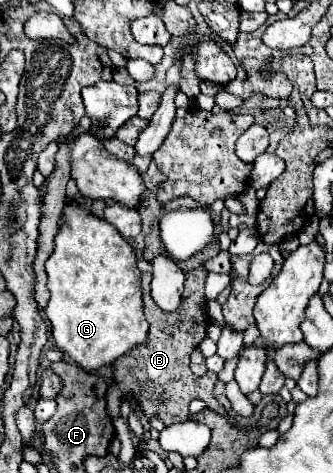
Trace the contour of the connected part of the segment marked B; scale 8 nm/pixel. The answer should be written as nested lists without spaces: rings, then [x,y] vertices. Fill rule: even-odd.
[[[196,268],[196,270],[186,274],[186,288],[184,288],[182,304],[172,314],[162,312],[154,304],[154,300],[150,296],[150,280],[152,280],[152,274],[144,272],[142,274],[142,290],[144,290],[144,314],[146,314],[146,320],[150,324],[148,338],[138,348],[132,348],[126,354],[126,360],[124,360],[124,356],[120,356],[120,360],[116,360],[112,364],[114,382],[106,392],[107,412],[115,421],[120,416],[120,406],[122,401],[126,399],[126,394],[133,394],[137,409],[144,413],[148,420],[153,416],[158,416],[164,422],[164,426],[170,426],[170,424],[189,419],[189,404],[196,396],[202,398],[210,408],[220,406],[212,394],[214,384],[216,384],[216,374],[206,374],[206,376],[198,378],[188,368],[188,358],[190,358],[192,350],[206,338],[206,328],[210,322],[206,316],[206,302],[208,300],[204,298],[206,270]],[[158,386],[164,386],[164,394],[168,394],[168,406],[164,406],[164,410],[160,410],[160,412],[154,410],[154,406],[156,406],[154,398],[156,398]]]

